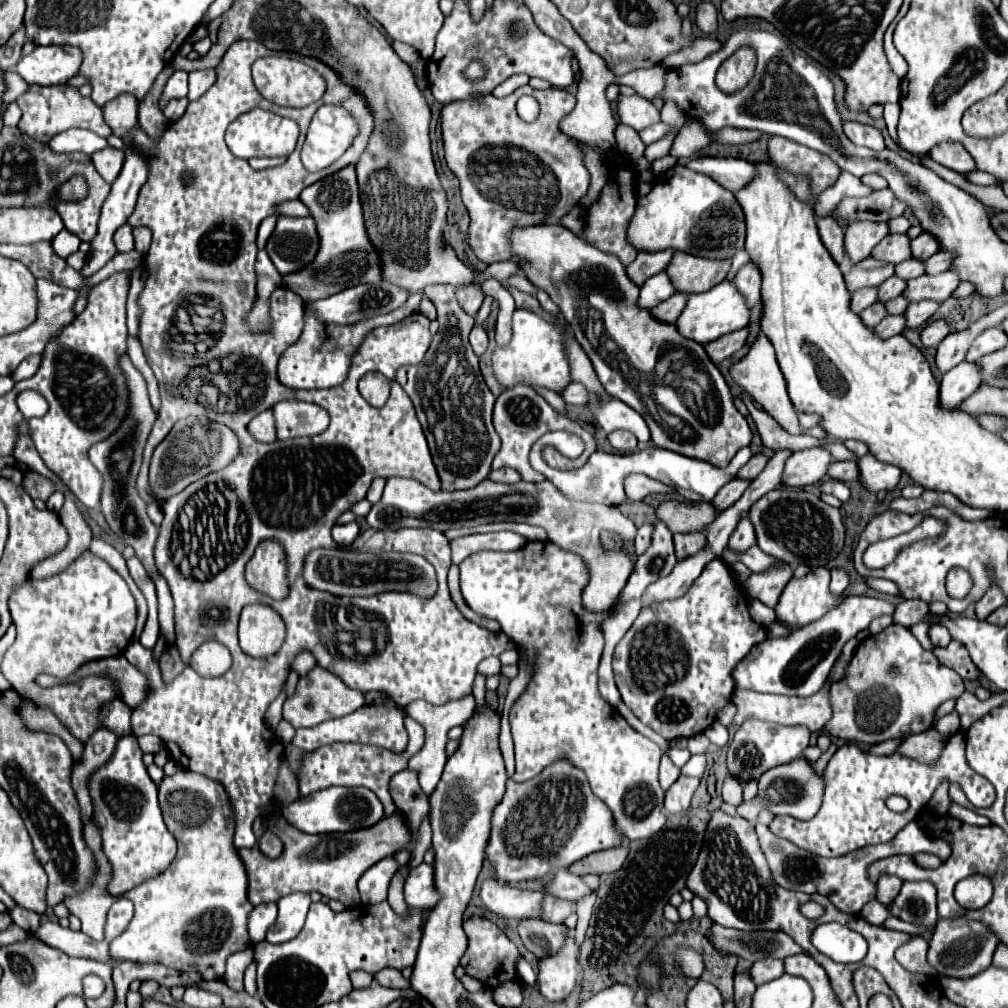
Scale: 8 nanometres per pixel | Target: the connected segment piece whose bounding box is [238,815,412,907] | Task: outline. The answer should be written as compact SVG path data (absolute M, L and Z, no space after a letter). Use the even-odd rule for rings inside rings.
M402 815L384 817L380 823L376 823L370 829L358 829L350 833L326 833L326 835L308 835L298 829L280 829L280 839L284 843L284 851L280 857L270 859L264 855L258 847L252 849L240 849L240 857L248 871L248 899L252 905L278 901L284 895L302 891L318 891L326 899L342 901L342 905L352 907L360 903L358 895L358 879L362 873L372 867L376 861L394 855L398 849L404 849L408 841L412 841L412 835L402 819ZM340 841L340 851L338 851Z

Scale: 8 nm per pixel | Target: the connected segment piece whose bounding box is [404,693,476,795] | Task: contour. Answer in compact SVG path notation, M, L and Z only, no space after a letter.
M470 693L470 695L464 695L464 697L460 697L460 699L456 699L456 701L448 701L446 705L442 705L442 707L434 707L434 705L430 705L430 703L426 703L426 701L414 701L414 703L410 703L404 711L408 713L408 716L412 717L414 720L422 724L424 727L424 737L426 737L426 741L424 741L424 745L422 745L422 749L410 759L410 769L412 771L416 771L418 773L418 781L420 781L420 787L422 787L422 791L426 793L426 795L430 795L434 789L436 789L436 785L438 785L438 781L440 781L440 775L442 775L442 769L444 769L444 765L446 765L446 741L448 741L448 737L446 737L446 733L455 726L462 726L466 723L466 719L474 713L474 707L476 707L476 701L474 701L474 695Z

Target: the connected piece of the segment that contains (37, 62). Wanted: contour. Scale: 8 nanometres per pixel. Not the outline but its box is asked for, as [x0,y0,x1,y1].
[16,45,82,85]

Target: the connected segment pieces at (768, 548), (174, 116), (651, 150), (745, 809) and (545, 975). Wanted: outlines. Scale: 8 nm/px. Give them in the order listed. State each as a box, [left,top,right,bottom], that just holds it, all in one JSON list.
[[748,487,844,569],[162,97,188,123],[644,135,676,163],[736,757,824,821],[538,933,580,1001]]

